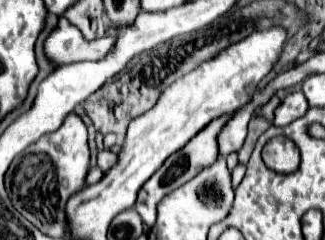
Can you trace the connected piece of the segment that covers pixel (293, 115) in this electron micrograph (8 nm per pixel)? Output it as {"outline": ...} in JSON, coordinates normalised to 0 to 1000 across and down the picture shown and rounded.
{"outline":[[[926,375],[886,388],[843,463],[843,521],[874,529],[874,521],[898,513],[905,496],[935,483],[948,454],[948,425]]]}

